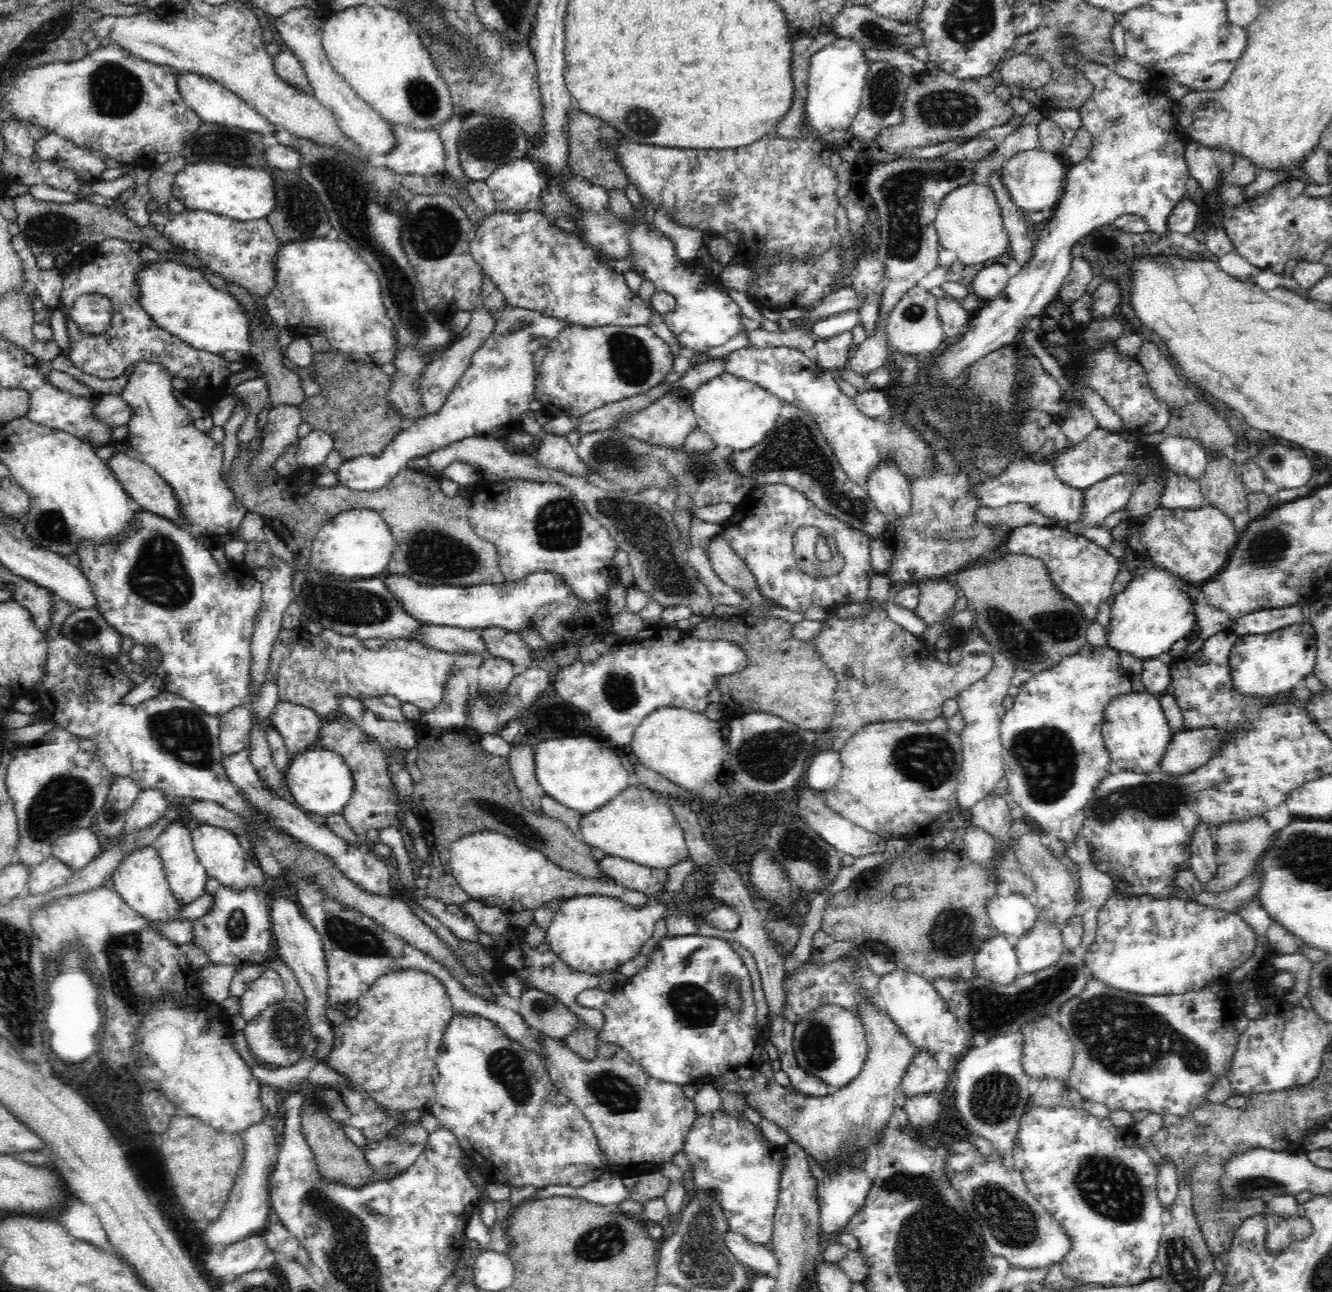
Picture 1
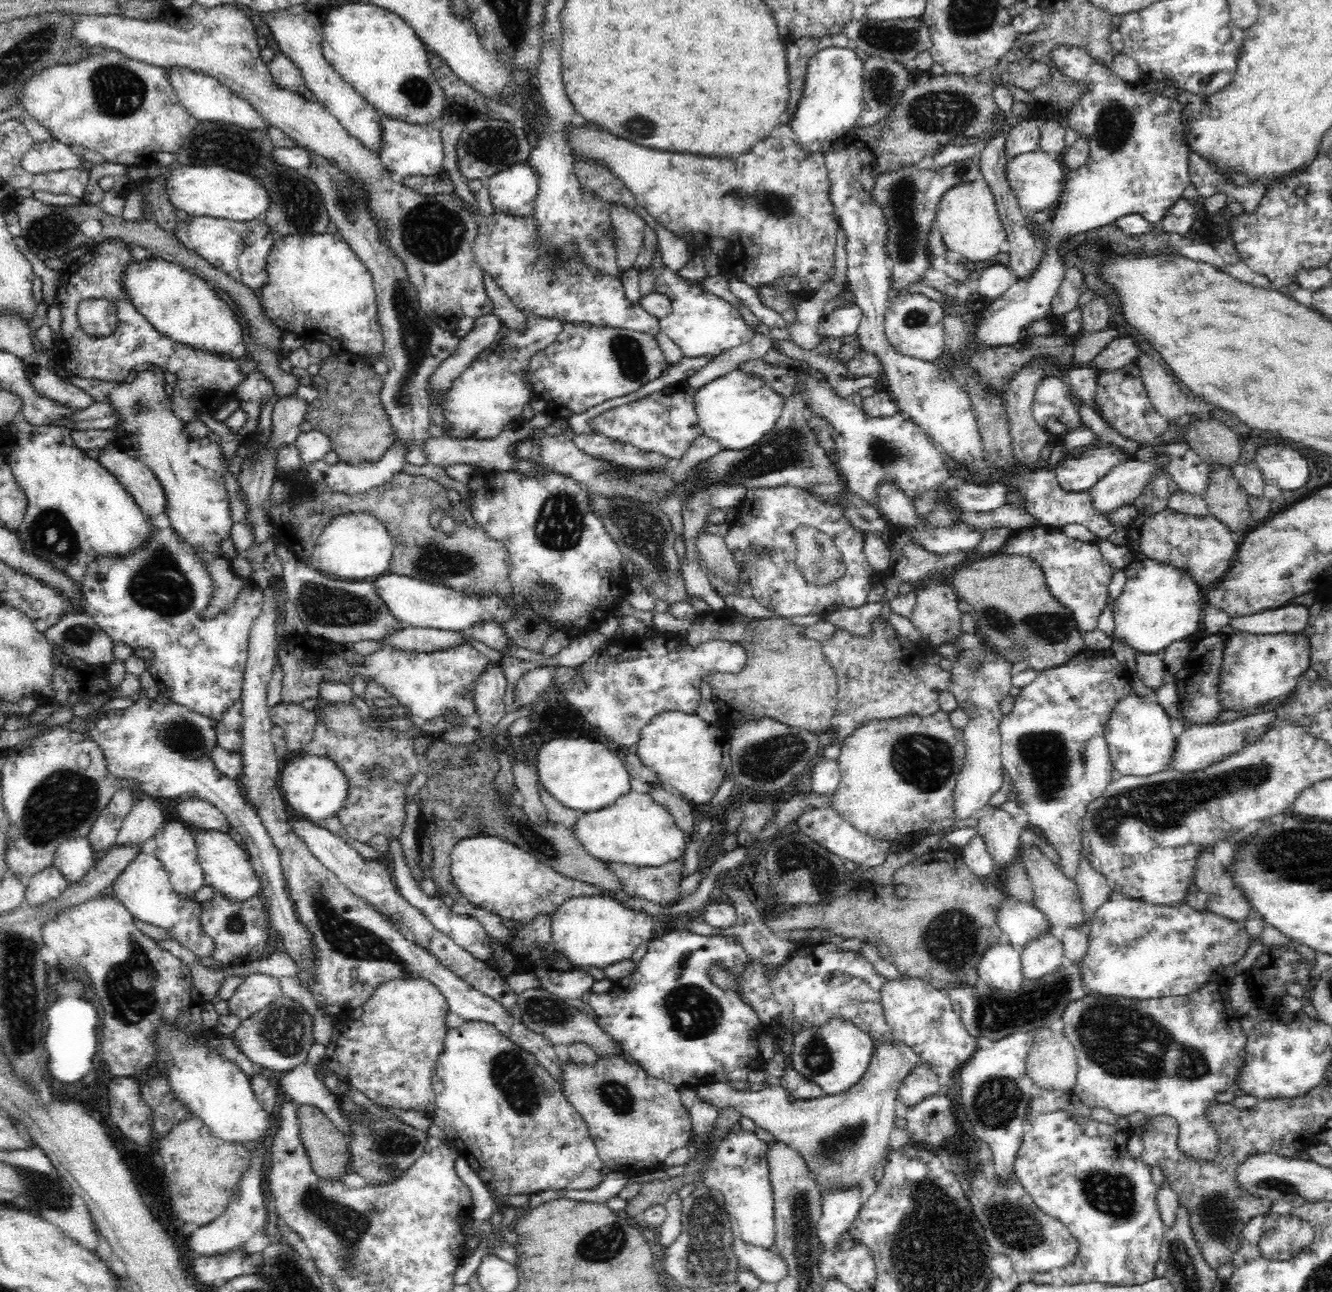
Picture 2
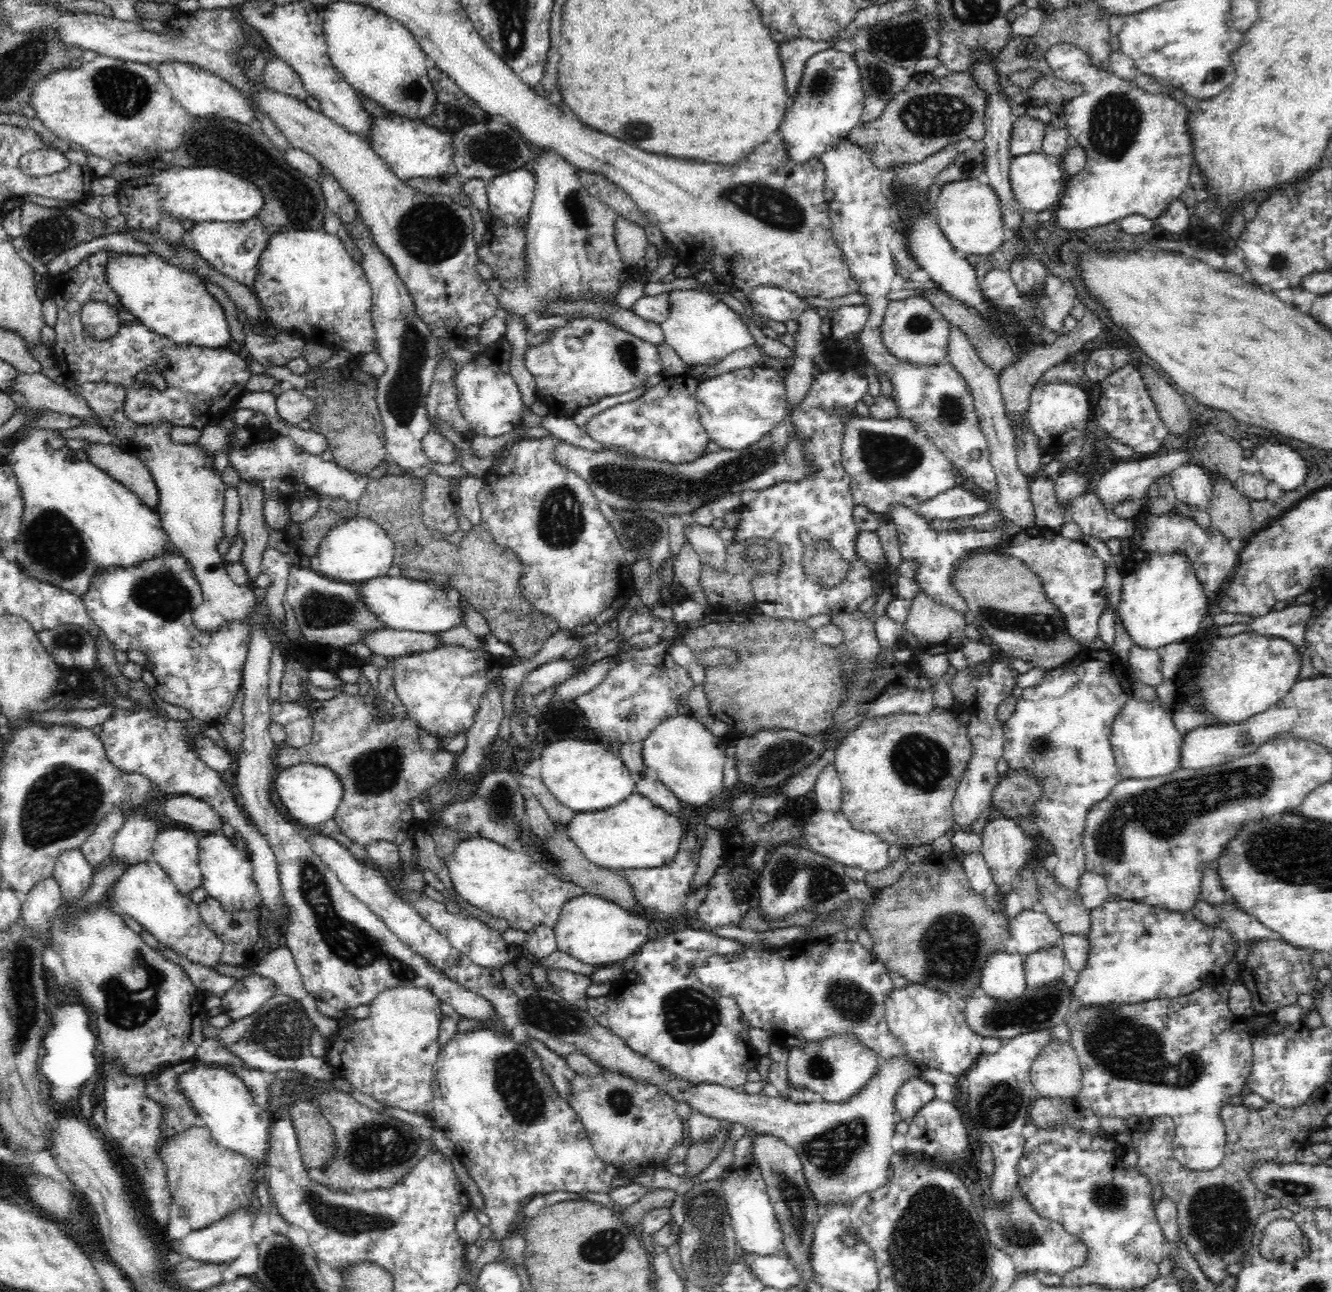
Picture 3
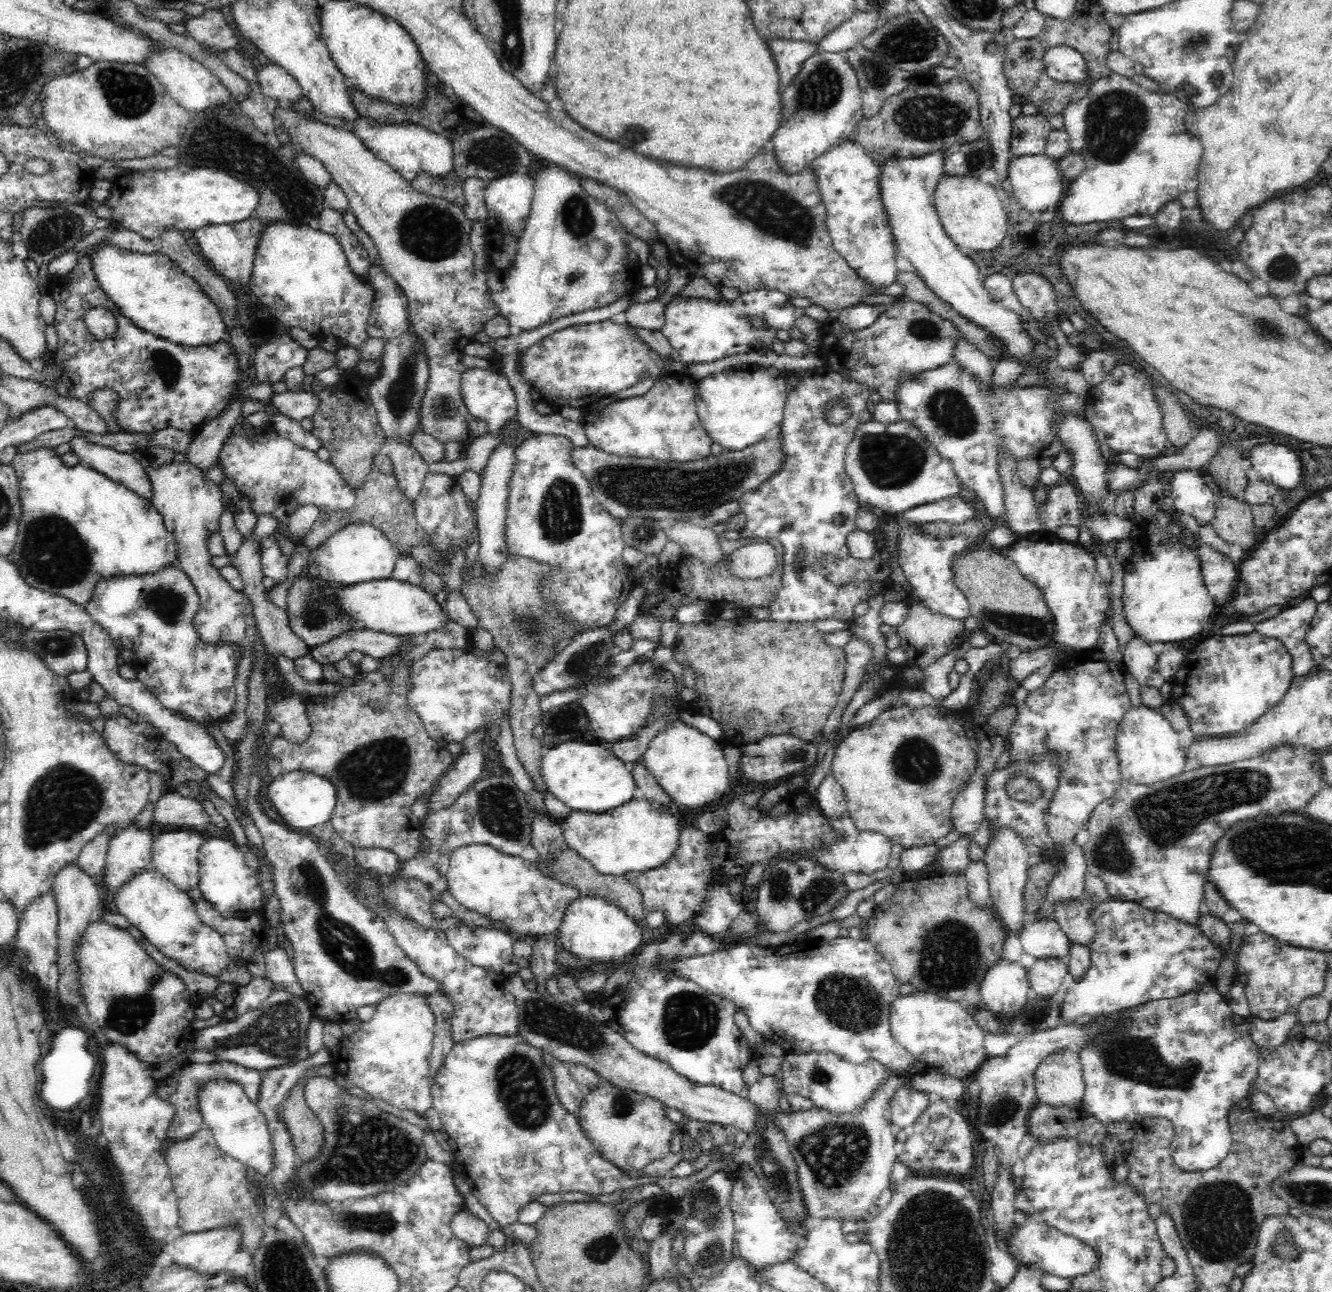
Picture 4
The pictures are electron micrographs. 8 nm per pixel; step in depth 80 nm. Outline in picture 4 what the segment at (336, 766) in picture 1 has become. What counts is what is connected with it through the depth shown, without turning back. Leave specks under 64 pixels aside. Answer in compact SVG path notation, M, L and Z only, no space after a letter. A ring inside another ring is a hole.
M302 770L274 778L268 784L266 801L270 803L269 806L275 810L286 827L304 832L331 820L338 797L336 797L336 787L332 785L332 780L328 779L328 776Z

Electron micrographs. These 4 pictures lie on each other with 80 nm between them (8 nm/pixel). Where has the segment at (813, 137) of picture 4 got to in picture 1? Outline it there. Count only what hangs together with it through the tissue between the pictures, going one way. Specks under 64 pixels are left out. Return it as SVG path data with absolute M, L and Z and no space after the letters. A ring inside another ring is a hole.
M834 38L811 56L807 79L807 122L814 126L816 133L830 130L847 130L860 110L863 88L871 60L866 57L863 47L854 38Z

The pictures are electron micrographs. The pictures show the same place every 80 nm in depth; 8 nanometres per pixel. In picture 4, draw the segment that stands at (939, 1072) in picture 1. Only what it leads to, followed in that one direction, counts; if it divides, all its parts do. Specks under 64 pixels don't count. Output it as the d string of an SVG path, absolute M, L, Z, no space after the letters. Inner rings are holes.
M907 1086L900 1087L889 1102L889 1122L895 1129L910 1130L918 1116L928 1108L929 1093L912 1090Z

